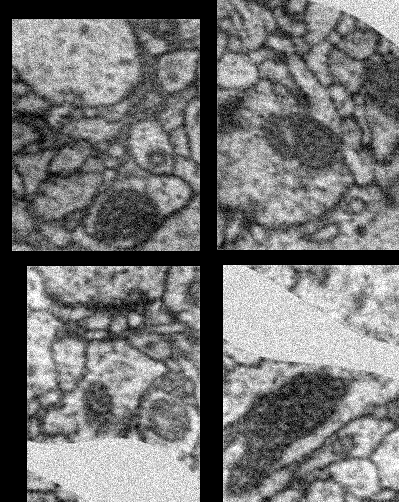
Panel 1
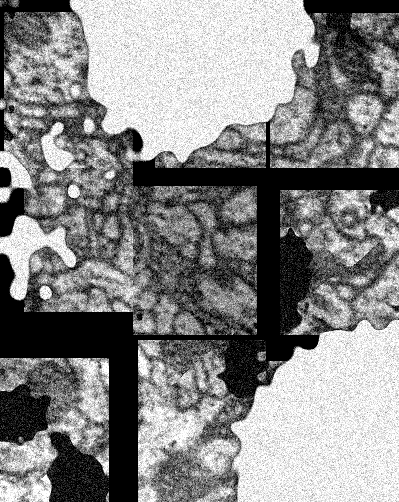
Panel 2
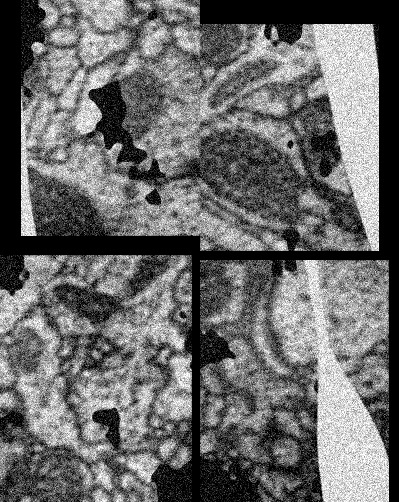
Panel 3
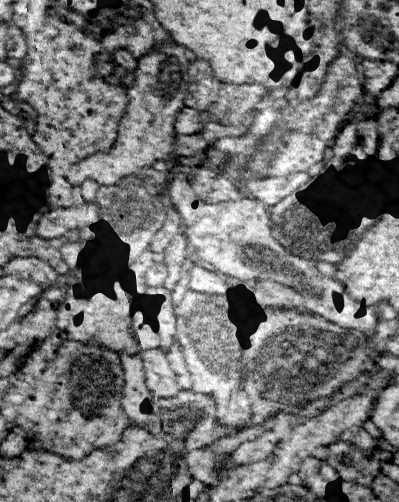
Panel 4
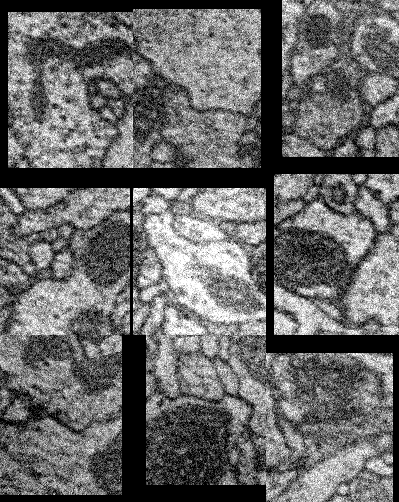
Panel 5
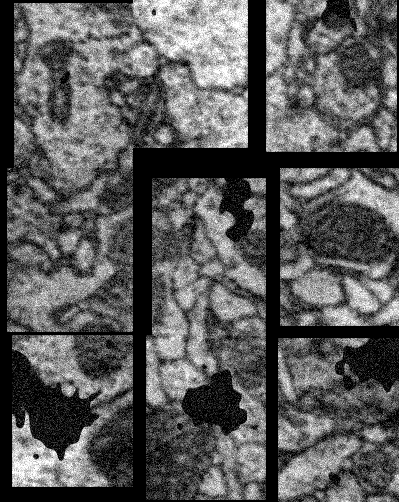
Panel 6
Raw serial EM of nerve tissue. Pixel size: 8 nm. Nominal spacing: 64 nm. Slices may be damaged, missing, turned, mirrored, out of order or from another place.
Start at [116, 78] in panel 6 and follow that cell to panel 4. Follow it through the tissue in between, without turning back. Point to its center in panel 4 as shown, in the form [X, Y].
[123, 58]

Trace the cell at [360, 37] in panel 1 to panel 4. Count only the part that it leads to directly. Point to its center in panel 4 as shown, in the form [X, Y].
[158, 275]

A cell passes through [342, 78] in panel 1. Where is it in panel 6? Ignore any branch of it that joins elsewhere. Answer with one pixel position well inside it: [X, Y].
[197, 347]

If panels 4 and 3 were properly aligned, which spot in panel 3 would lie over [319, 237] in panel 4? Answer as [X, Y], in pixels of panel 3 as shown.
[206, 46]

